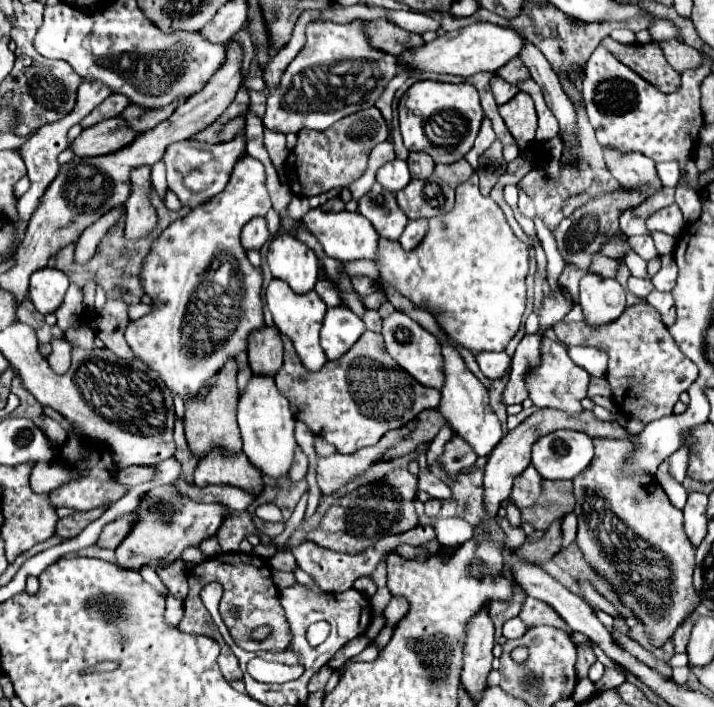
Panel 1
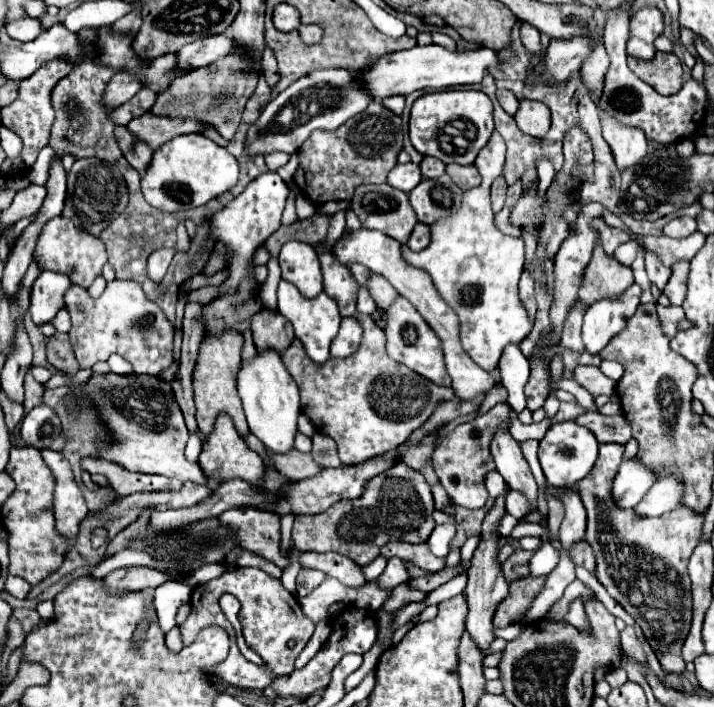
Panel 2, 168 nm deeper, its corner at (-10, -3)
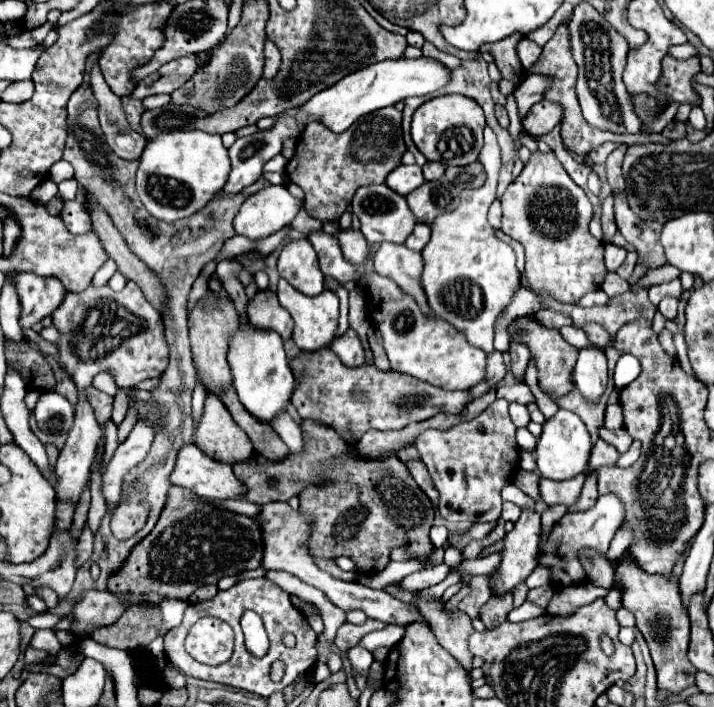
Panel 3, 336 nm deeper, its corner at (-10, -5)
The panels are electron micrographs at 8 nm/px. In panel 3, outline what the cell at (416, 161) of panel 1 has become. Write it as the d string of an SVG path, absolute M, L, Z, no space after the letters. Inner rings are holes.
M426 163L424 167L424 179L426 181L436 181L436 179L440 179L442 175L444 175L444 171L446 171L446 165L444 163Z

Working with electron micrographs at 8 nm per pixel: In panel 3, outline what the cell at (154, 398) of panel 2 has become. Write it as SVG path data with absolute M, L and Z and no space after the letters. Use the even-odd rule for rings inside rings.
M186 443L182 445L182 449L178 449L176 465L168 479L172 485L184 487L184 491L192 491L192 495L198 495L202 499L236 499L240 493L244 493L244 485L236 479L232 467L210 459L196 447L196 443Z

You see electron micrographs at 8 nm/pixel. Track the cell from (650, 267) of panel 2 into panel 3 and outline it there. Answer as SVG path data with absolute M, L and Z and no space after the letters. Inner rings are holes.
M664 297L658 305L660 313L666 317L666 319L674 319L676 317L676 307L678 307L678 299L674 297Z

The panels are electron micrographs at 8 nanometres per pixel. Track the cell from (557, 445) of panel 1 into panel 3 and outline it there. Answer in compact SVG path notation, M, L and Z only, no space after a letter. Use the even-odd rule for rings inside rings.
M560 409L552 419L548 419L544 423L542 435L536 445L536 463L538 463L538 471L542 477L552 479L552 481L572 479L572 477L584 473L584 469L590 461L590 455L592 455L592 439L590 439L586 425L582 423L582 419L576 413Z

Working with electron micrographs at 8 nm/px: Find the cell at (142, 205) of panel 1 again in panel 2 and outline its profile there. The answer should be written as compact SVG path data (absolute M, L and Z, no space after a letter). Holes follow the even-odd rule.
M116 125L114 127L114 137L120 145L122 155L126 157L126 161L140 173L144 175L144 169L148 167L148 161L152 157L152 149L138 137L134 137L132 133L128 133L128 127Z

